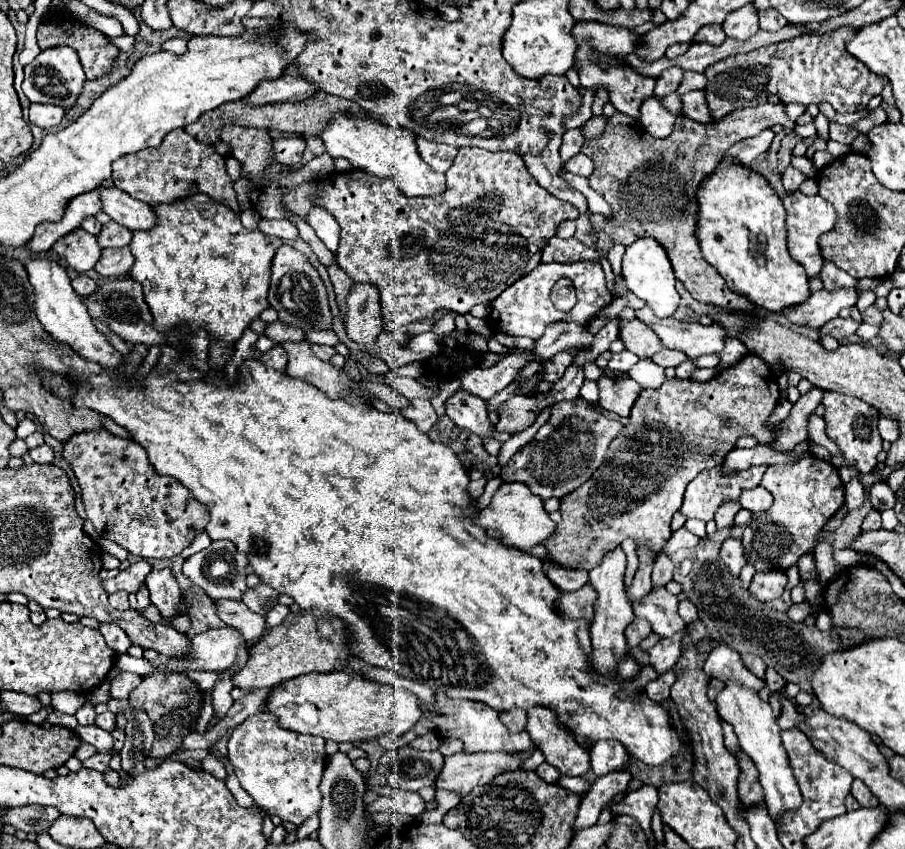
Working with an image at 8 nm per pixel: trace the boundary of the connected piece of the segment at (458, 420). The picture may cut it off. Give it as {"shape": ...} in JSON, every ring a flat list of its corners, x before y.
{"shape":[[456,391,446,401,446,415,460,427,474,431,478,437,488,439,494,433,494,425,488,419,486,403,482,399,476,399,474,395,466,391]]}

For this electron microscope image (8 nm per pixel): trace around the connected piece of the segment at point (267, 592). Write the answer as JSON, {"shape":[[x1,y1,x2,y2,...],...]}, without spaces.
{"shape":[[260,583,260,585,256,585,254,589,248,589,244,595,242,595,242,601,254,611,254,613,258,613,258,615,266,615,278,601,278,593,272,589,272,587,268,587,268,585,264,585,264,583]]}

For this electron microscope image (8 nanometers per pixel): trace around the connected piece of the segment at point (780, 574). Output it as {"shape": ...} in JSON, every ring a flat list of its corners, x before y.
{"shape":[[768,571,768,573,756,573,750,585,750,593,766,603,784,593,786,587,786,573,784,571]]}

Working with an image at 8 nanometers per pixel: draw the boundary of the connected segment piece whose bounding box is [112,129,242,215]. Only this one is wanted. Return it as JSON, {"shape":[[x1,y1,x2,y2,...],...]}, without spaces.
{"shape":[[184,129,170,131,160,147,142,149,138,153,124,155,122,159,114,161,112,167,112,181,114,187,122,189,130,197,144,201,148,205,160,205,160,203,174,203,178,199,186,199,196,193,206,193,218,203,224,203,234,213,242,213,242,207,236,199,234,181,226,173,226,165,222,155,216,153,212,145,204,145,196,141,192,135,188,135]]}

